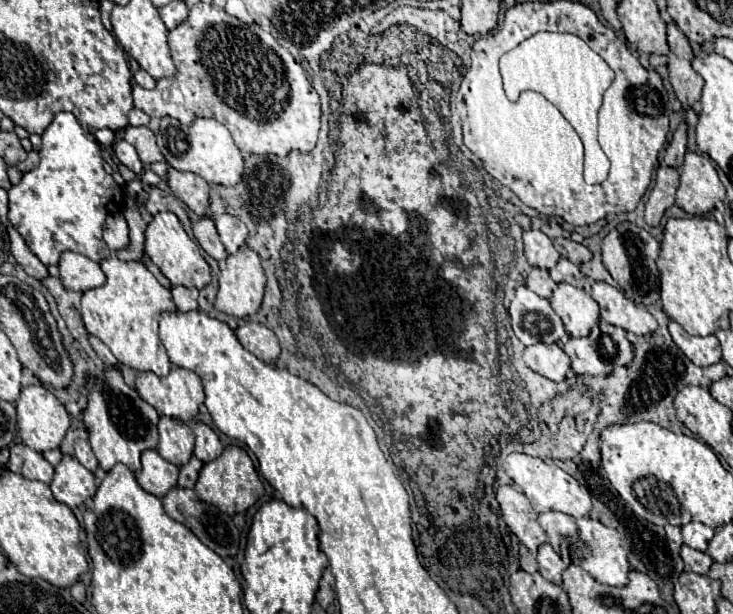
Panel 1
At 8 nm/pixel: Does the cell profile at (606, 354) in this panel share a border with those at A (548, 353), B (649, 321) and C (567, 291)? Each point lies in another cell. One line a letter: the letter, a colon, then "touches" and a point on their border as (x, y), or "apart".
A: touches (566, 354)
B: touches (614, 325)
C: touches (586, 335)

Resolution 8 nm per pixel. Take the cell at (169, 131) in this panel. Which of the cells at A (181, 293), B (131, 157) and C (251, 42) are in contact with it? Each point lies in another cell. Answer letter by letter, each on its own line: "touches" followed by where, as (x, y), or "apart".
A: apart
B: apart
C: touches (208, 118)

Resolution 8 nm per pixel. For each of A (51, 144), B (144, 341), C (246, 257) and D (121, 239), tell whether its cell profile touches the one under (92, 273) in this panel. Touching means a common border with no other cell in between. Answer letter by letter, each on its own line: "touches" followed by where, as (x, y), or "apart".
A: touches (80, 253)
B: touches (100, 285)
C: apart
D: apart

